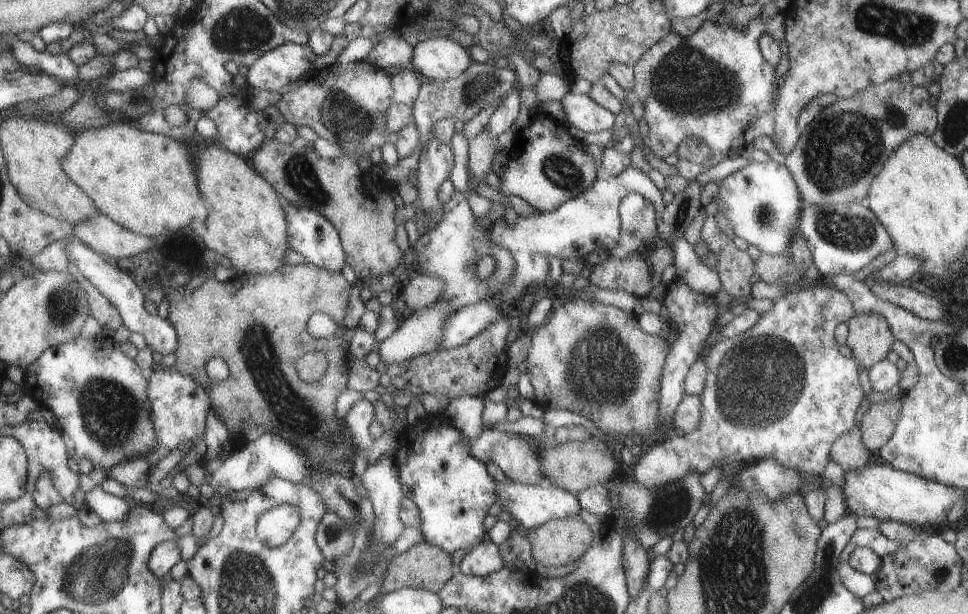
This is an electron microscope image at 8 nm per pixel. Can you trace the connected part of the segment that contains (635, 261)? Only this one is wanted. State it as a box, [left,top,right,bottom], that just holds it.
[587,254,652,297]

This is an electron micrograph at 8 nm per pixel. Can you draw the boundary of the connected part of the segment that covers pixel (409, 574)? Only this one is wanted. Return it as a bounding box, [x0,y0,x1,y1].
[381,540,457,594]

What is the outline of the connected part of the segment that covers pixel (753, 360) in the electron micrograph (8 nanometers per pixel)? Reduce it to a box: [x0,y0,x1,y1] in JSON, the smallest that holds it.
[630,283,863,489]

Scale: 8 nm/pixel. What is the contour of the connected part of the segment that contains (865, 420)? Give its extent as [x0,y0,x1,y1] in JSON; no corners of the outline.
[858,394,903,455]

